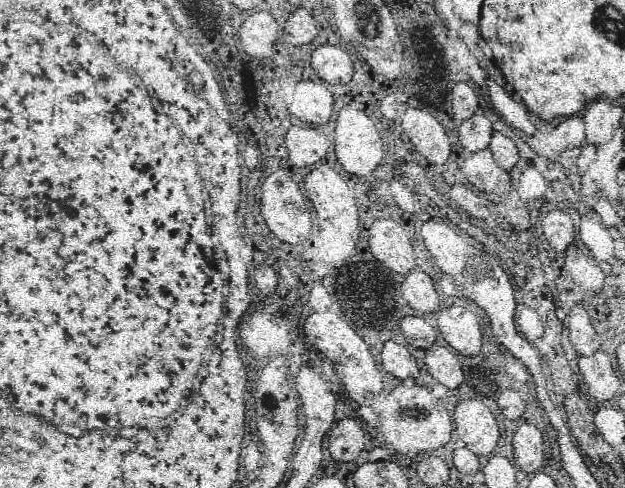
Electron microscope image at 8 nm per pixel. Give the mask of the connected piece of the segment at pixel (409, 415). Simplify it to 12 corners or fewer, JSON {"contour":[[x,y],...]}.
{"contour":[[416,380],[386,396],[380,432],[398,454],[450,440],[452,416]]}

